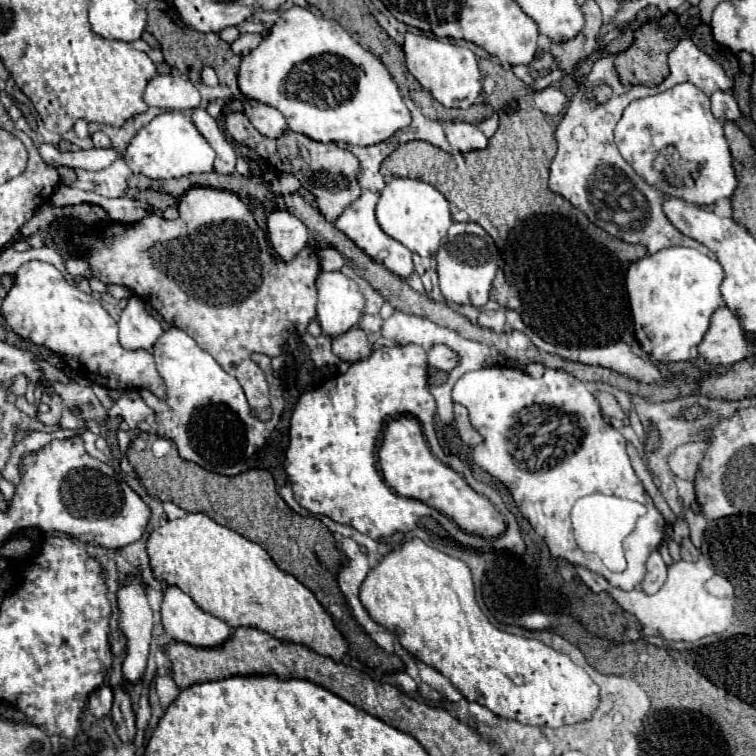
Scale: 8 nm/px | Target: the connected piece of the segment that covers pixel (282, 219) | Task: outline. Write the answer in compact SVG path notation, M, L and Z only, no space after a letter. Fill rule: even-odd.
M281 208L269 210L267 232L269 232L269 242L281 260L295 258L295 254L309 244L309 234L305 224L301 224L297 216Z

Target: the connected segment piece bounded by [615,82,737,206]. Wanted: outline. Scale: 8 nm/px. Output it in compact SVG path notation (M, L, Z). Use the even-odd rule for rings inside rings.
M677 84L661 94L631 102L615 128L615 144L627 164L659 192L683 198L687 202L709 206L719 198L729 198L737 186L731 166L731 152L723 136L723 124L711 114L709 98L693 84ZM667 146L675 146L683 160L699 166L693 186L671 186L661 172L653 168L655 158Z

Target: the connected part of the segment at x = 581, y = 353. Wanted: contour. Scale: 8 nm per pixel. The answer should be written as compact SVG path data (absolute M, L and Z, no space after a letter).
M507 310L507 328L511 330L521 330L525 332L531 342L545 350L545 352L553 352L553 354L559 354L567 360L581 360L583 364L601 364L601 366L607 366L607 368L613 368L625 376L631 376L631 378L639 378L643 382L653 382L657 378L663 378L659 366L655 366L653 362L639 358L635 356L629 346L625 342L615 342L611 346L593 346L593 348L565 348L565 346L557 346L557 344L549 344L545 340L541 340L535 332L531 332L521 316L515 312L515 310Z

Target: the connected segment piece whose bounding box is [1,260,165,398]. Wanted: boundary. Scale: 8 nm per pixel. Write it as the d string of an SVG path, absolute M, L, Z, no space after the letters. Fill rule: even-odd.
M27 262L19 268L15 284L3 300L1 316L15 334L27 342L45 346L65 358L79 376L109 390L149 388L155 396L165 396L165 382L159 376L149 350L125 350L119 344L117 319L122 309L108 293L79 290L63 274L45 262Z

